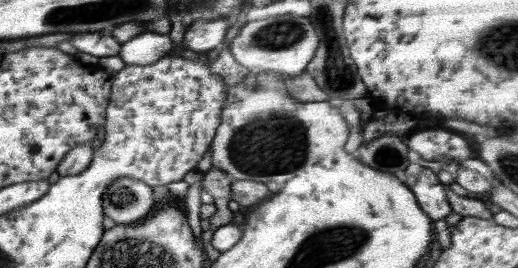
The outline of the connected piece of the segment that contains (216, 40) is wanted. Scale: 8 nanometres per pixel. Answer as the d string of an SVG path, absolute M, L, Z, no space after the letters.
M225 18L207 20L207 23L193 21L183 36L182 45L191 51L214 54L224 42L229 27Z

